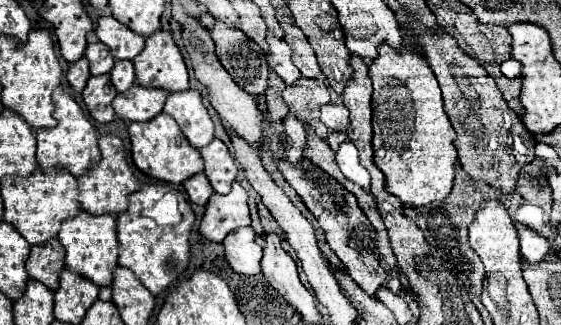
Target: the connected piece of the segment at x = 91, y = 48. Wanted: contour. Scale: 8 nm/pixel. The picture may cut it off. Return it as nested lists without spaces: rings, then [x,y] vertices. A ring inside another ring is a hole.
[[[101,41],[89,43],[85,49],[85,57],[91,63],[91,75],[109,73],[115,63],[115,57],[111,57],[111,51],[107,51],[107,45],[103,45]]]

